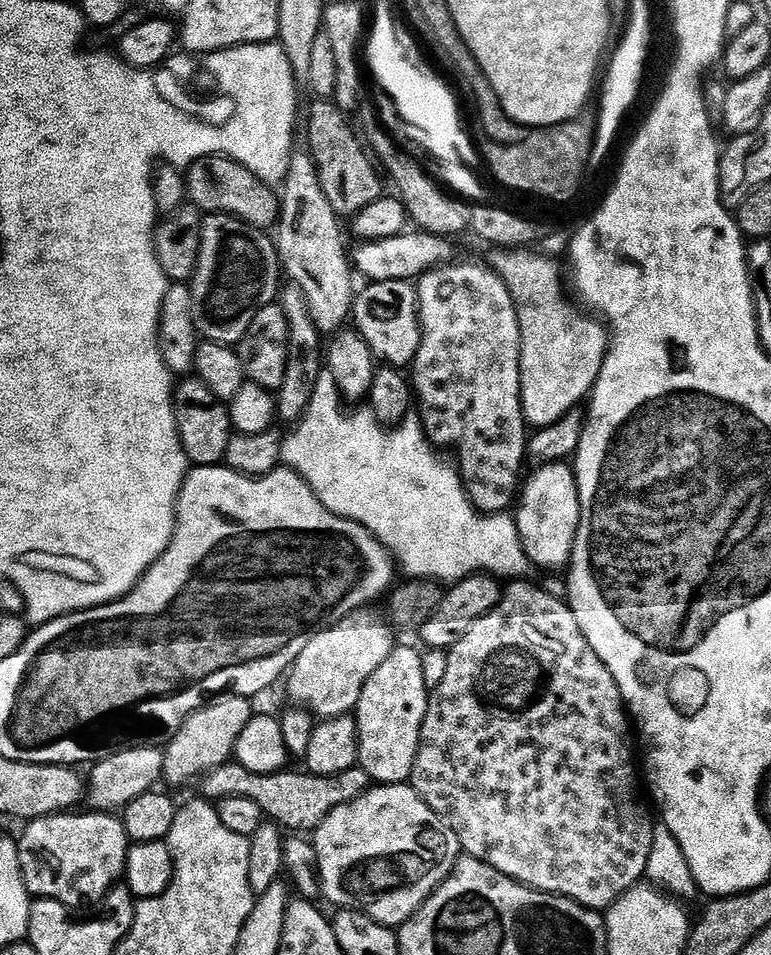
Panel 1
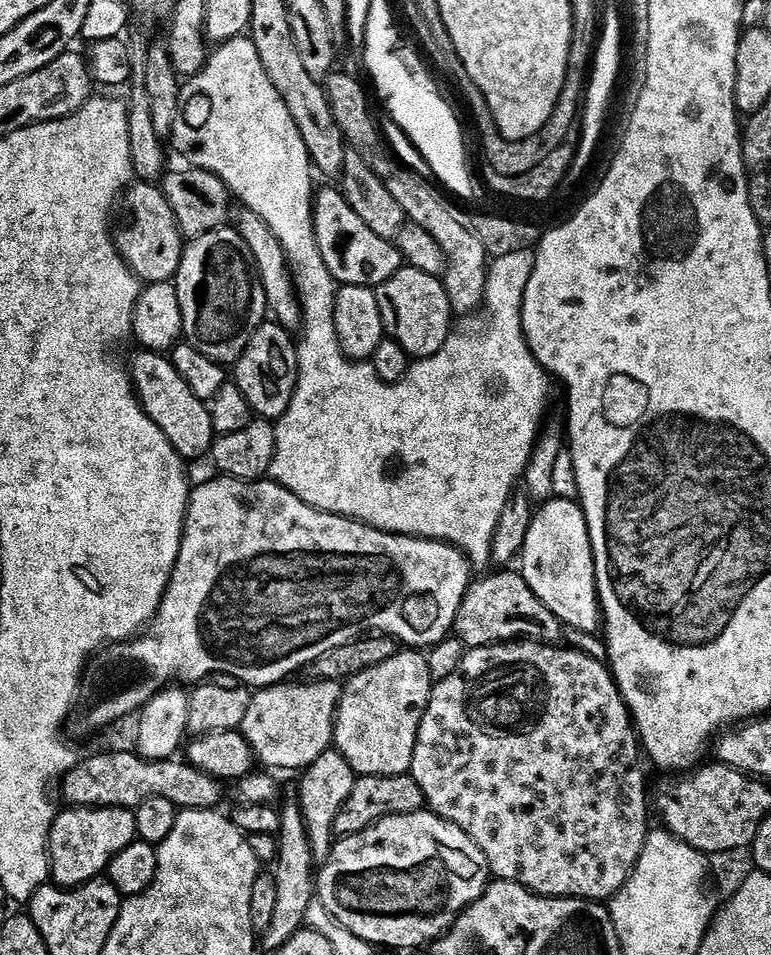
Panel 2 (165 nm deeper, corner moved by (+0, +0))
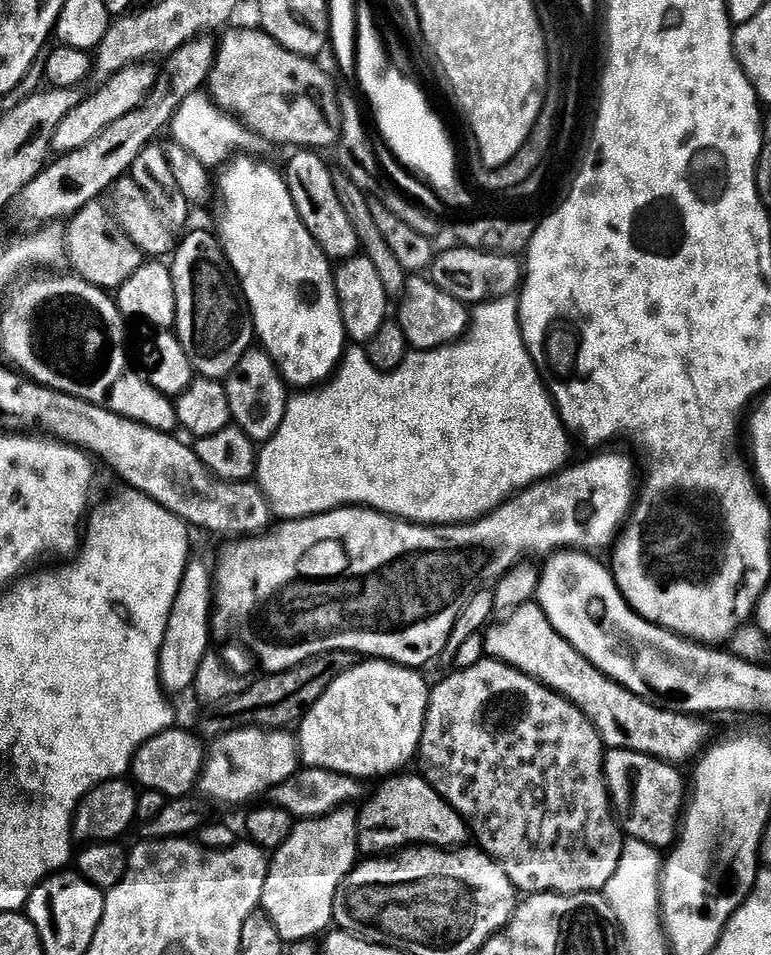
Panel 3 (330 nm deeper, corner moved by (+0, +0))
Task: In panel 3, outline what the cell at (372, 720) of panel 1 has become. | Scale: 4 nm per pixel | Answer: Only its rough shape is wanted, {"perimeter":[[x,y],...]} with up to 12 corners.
{"perimeter":[[358,662],[299,721],[301,761],[388,778],[417,759],[430,684]]}

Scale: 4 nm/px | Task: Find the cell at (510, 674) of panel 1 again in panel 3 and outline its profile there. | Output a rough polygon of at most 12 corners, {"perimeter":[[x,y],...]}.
{"perimeter":[[500,660],[431,689],[425,780],[517,893],[603,893],[594,722]]}

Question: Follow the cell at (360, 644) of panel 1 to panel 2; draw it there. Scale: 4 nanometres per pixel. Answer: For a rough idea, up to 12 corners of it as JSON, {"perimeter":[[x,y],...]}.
{"perimeter":[[281,682],[239,731],[265,769],[308,768],[333,747],[342,688]]}

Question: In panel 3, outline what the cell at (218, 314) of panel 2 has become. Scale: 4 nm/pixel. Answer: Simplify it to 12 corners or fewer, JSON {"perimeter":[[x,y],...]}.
{"perimeter":[[213,232],[170,260],[175,333],[223,381],[254,344],[240,280]]}

